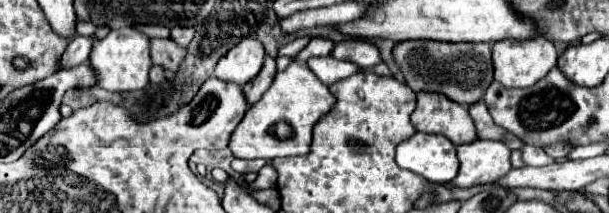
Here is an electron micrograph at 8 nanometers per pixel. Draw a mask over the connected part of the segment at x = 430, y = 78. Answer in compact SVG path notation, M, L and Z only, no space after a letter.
M406 40L392 48L392 56L412 92L442 92L446 98L470 106L482 100L494 80L490 44L454 44L434 40Z

